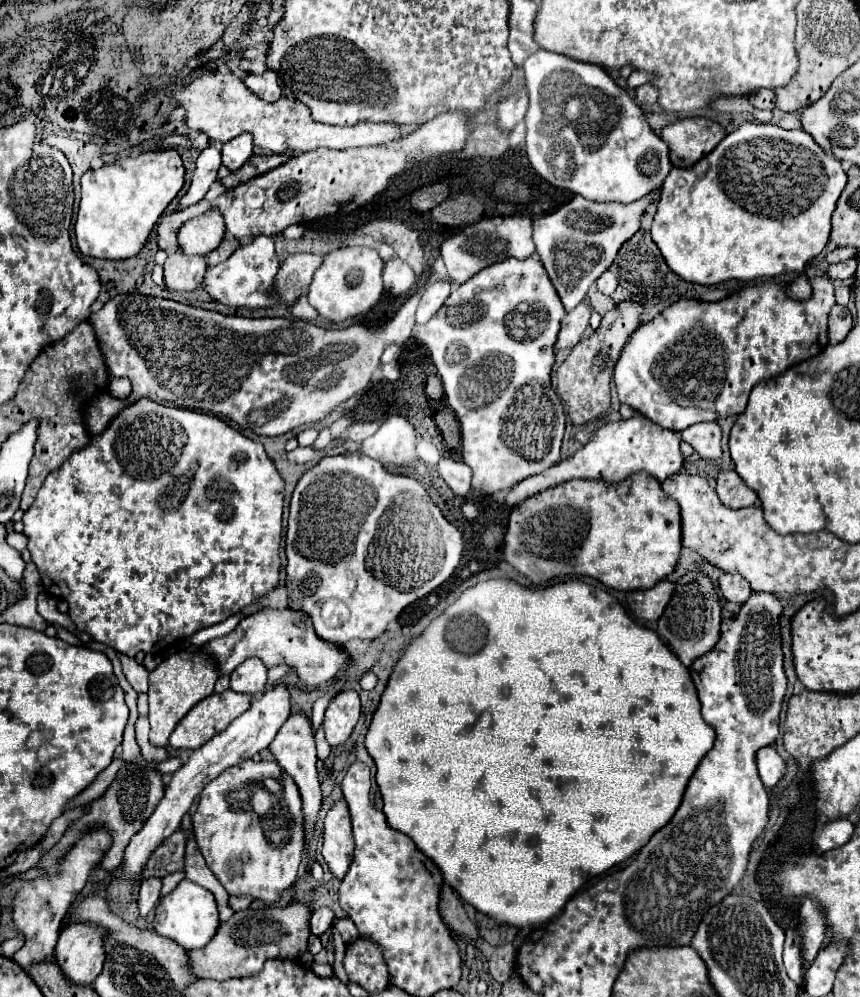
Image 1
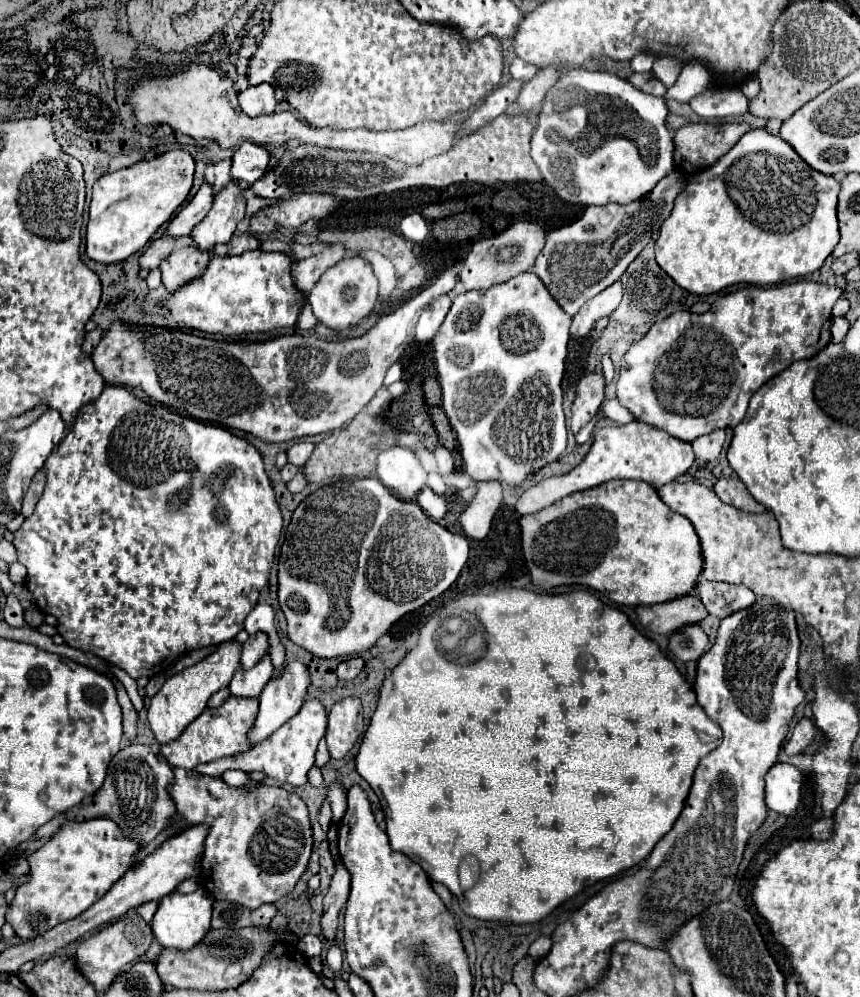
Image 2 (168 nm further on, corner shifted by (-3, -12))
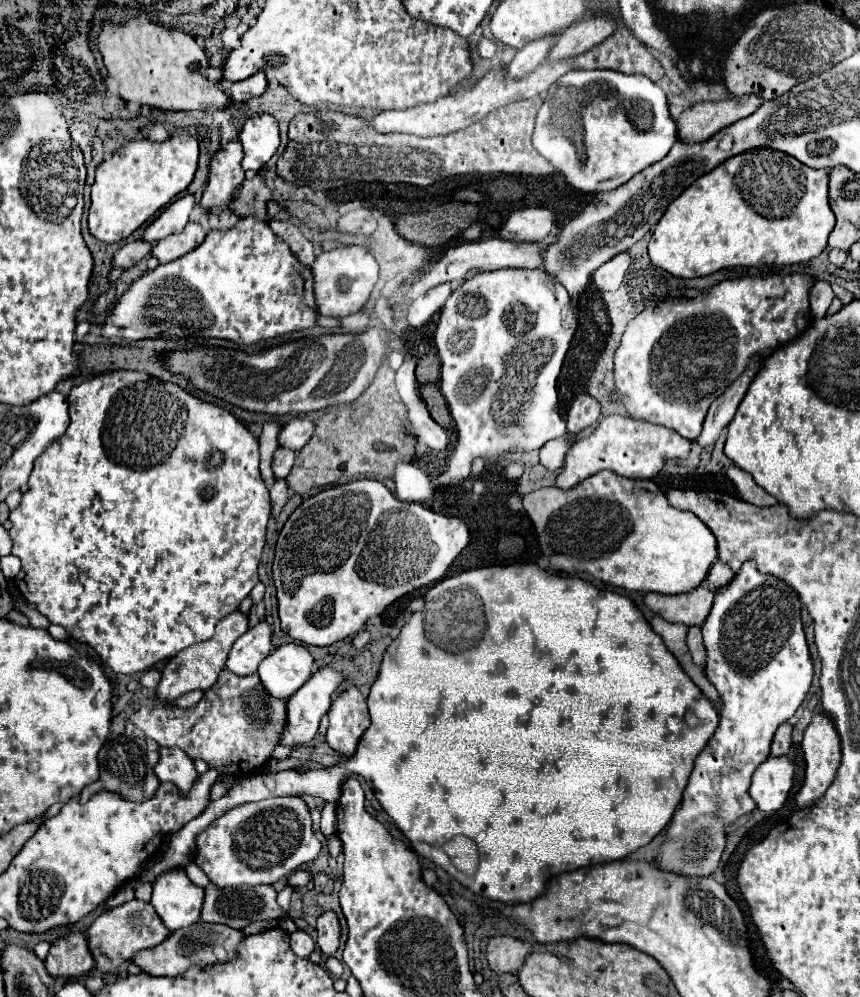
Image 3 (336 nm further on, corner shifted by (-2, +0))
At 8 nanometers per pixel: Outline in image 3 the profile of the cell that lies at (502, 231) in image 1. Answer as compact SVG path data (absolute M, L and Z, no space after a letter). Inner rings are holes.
M522 208L510 214L496 236L508 242L540 242L552 232L554 214L548 208Z

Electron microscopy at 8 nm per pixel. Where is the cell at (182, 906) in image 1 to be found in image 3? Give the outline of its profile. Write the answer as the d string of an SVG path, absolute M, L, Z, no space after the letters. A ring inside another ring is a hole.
M184 868L170 870L154 882L150 904L166 928L178 930L200 920L204 888L192 884Z

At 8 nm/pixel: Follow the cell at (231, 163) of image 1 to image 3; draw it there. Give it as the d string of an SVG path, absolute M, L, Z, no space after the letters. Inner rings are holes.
M260 114L260 116L250 116L240 134L238 140L244 148L244 160L242 168L244 170L260 170L278 150L280 144L280 134L278 134L278 124L274 116L270 114Z

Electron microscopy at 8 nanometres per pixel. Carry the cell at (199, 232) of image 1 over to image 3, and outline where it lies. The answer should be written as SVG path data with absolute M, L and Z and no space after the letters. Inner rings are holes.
M238 140L226 144L216 152L216 156L210 160L210 172L208 172L208 184L202 194L200 206L206 212L226 208L234 202L236 192L240 184L244 182L244 170L240 166L242 162L242 146Z

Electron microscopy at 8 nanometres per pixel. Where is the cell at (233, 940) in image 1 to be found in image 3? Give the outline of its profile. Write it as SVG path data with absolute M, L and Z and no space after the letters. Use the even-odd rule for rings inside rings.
M196 922L192 924L190 928L182 928L182 930L176 930L172 932L164 942L160 942L158 946L150 948L150 950L142 950L142 952L136 952L134 954L134 964L140 966L146 974L152 974L152 976L180 976L184 974L190 966L200 966L200 968L208 968L208 966L214 966L218 964L220 960L216 958L214 954L214 946L216 946L216 940L224 938L224 940L236 940L238 936L238 944L246 938L242 930L234 930L230 926L222 926L222 924L208 924L208 922Z

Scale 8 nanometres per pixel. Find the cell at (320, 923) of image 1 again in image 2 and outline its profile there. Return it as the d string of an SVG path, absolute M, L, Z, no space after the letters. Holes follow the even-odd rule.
M307 934L299 940L297 948L307 956L307 958L313 958L313 956L319 956L321 954L321 940L313 934Z

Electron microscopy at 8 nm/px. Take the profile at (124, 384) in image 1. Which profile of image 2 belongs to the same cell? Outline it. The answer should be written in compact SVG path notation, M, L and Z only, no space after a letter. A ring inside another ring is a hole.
M105 386L95 404L87 404L83 412L75 418L69 434L61 440L59 448L51 452L45 462L45 490L39 498L35 512L25 518L21 528L15 532L13 546L17 550L19 562L27 568L25 586L33 594L35 604L41 612L47 612L57 618L57 632L63 640L83 652L93 652L95 656L115 664L125 670L131 678L155 676L165 672L175 658L189 650L199 650L207 646L217 646L221 642L233 640L243 630L243 620L257 604L259 592L267 586L269 570L273 566L275 546L279 542L283 518L275 492L263 468L263 458L253 444L247 440L223 430L219 426L207 426L203 422L183 418L159 404L151 404L135 398L123 386ZM229 456L235 456L235 462L229 464ZM227 458L227 474L225 474ZM239 458L239 460L237 460ZM243 458L243 460L241 460ZM247 458L247 460L245 460ZM223 466L223 468L221 468ZM221 472L223 472L223 500L221 500Z

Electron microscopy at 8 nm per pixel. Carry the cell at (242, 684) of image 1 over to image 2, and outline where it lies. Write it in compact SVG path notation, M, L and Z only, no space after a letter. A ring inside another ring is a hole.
M267 654L267 656L263 656L263 660L259 660L259 664L255 664L255 668L249 668L249 670L237 668L237 672L233 674L233 680L229 684L229 690L233 696L255 698L261 694L261 690L271 680L271 676L273 676L273 664Z

